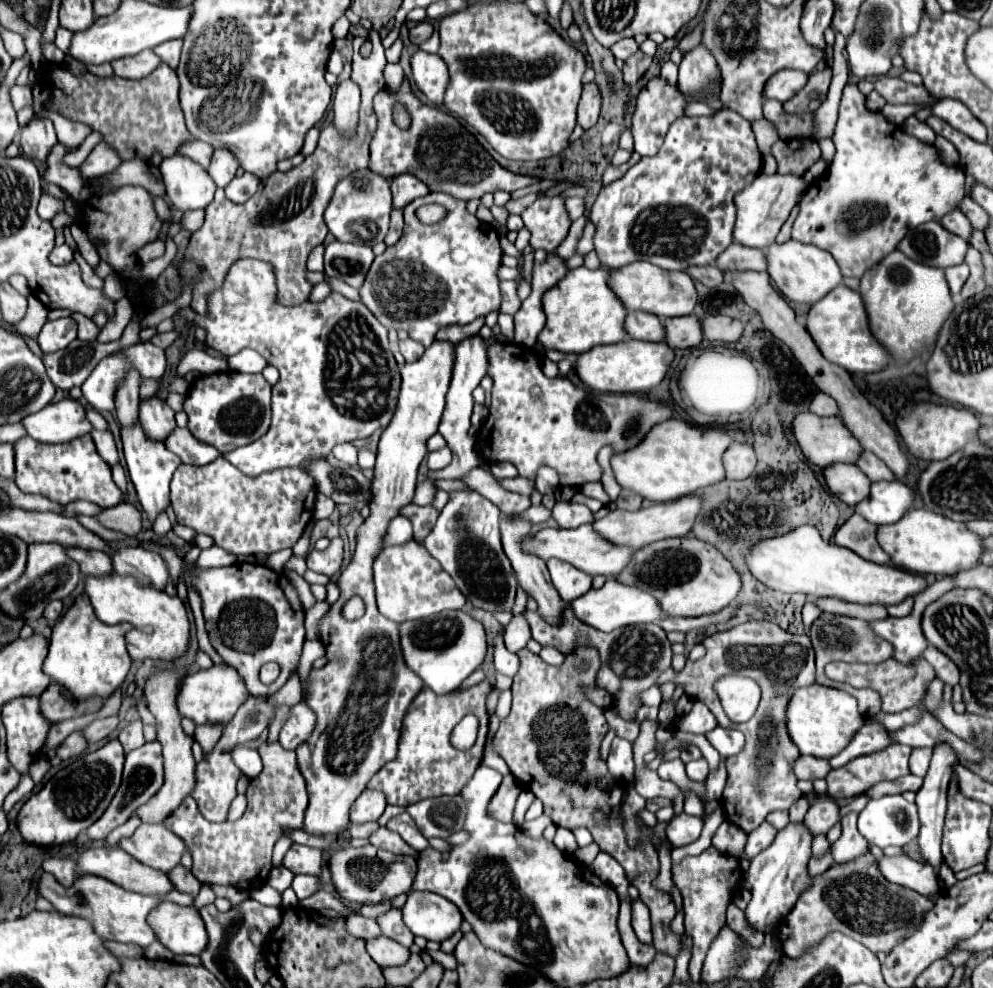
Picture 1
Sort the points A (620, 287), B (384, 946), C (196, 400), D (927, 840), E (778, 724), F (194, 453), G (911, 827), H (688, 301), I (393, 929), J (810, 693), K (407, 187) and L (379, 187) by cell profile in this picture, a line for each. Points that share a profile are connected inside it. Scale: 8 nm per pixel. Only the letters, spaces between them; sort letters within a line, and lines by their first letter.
A H
B
C
D
E
F
G
I
J
K
L

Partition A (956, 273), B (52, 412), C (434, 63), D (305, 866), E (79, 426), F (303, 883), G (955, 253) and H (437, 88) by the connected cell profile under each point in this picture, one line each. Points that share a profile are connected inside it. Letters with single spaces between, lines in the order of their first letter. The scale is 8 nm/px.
A
B E
C H
D
F
G

